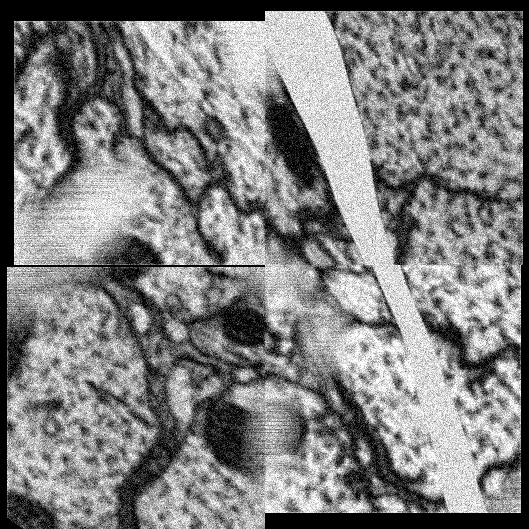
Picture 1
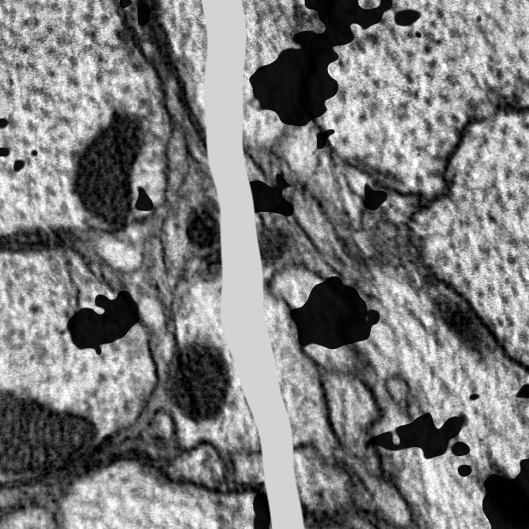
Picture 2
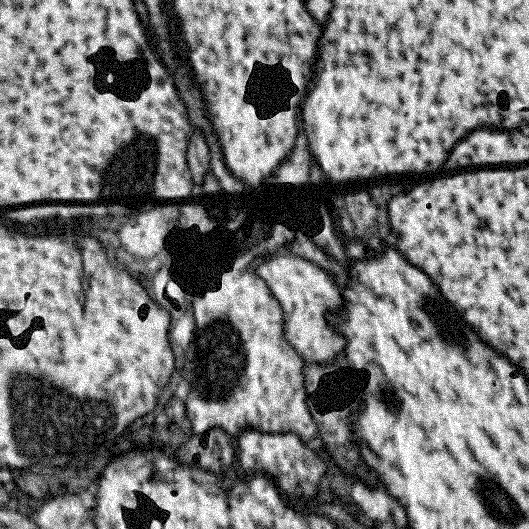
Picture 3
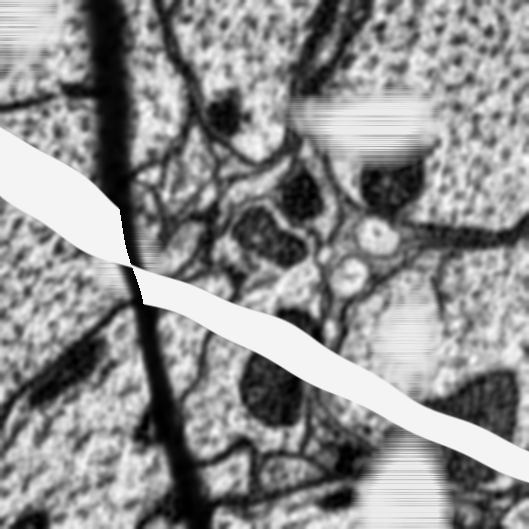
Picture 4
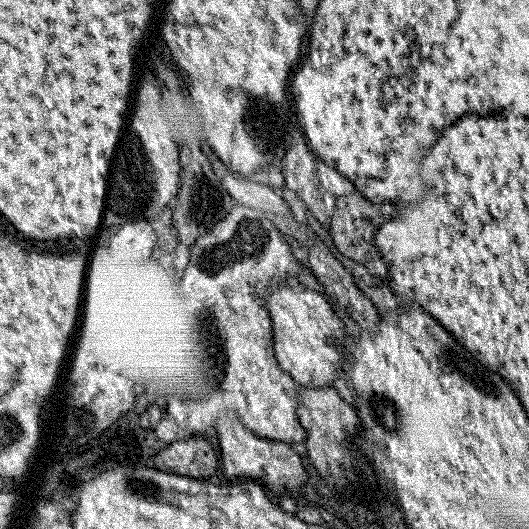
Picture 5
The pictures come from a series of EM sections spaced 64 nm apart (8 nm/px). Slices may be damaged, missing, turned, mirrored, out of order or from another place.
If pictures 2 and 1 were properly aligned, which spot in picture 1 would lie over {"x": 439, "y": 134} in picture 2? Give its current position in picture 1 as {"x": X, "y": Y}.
{"x": 468, "y": 213}

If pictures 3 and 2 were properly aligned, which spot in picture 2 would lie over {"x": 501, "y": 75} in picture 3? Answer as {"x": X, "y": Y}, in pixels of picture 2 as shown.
{"x": 515, "y": 56}

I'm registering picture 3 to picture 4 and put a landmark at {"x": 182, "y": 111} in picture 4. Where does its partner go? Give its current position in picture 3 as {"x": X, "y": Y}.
{"x": 315, "y": 139}

